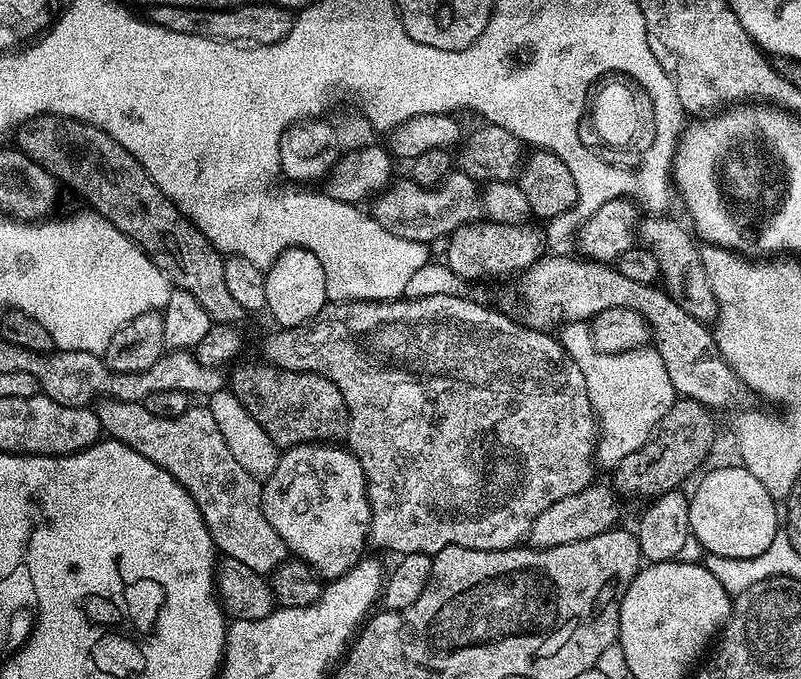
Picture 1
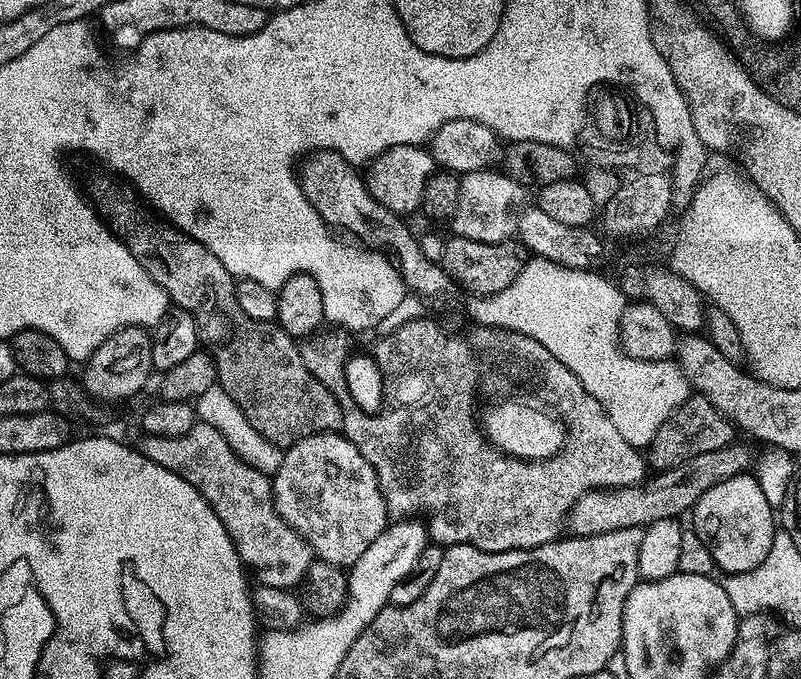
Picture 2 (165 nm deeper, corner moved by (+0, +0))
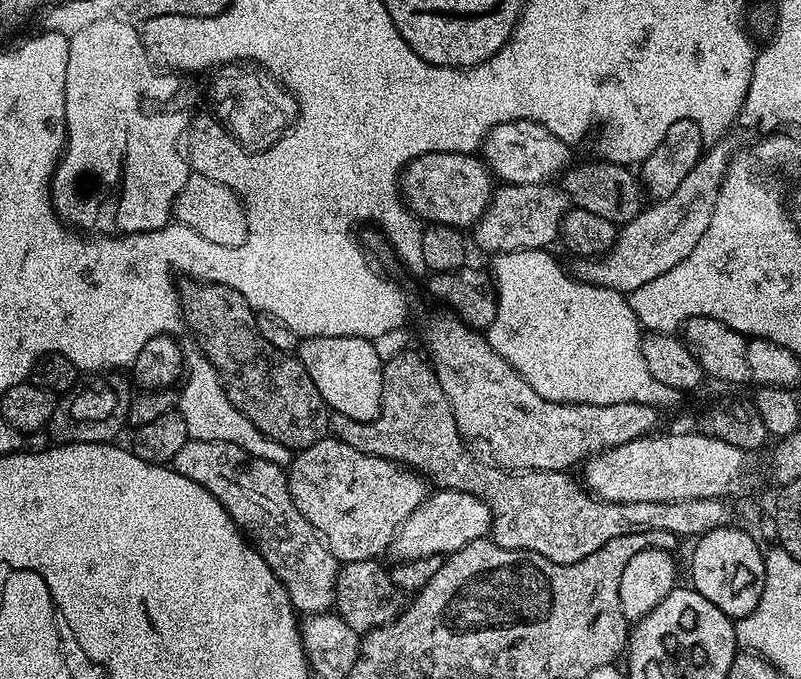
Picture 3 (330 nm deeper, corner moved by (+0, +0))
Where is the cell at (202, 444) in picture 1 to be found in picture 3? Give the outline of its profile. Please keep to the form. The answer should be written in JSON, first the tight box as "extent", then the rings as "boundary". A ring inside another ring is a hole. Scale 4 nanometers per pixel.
{"extent":[171,438,338,616],"boundary":[[[190,438],[186,446],[178,450],[171,467],[175,468],[178,474],[190,478],[190,482],[198,482],[198,486],[202,486],[214,498],[218,498],[220,505],[230,514],[237,528],[246,534],[256,553],[266,562],[266,566],[274,570],[297,613],[313,616],[329,611],[335,605],[338,571],[336,555],[330,551],[324,537],[317,532],[315,526],[300,513],[298,506],[294,506],[294,498],[288,489],[288,477],[281,465],[251,456],[237,444]]]}

